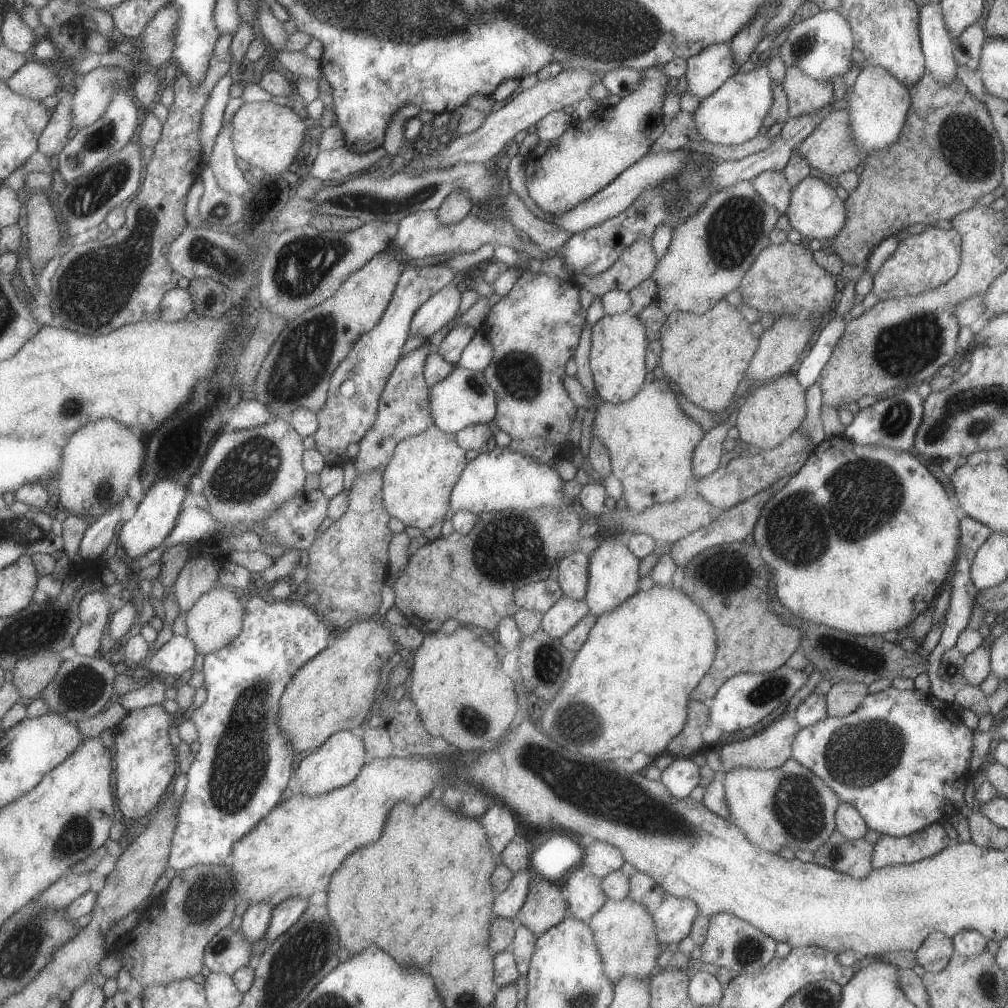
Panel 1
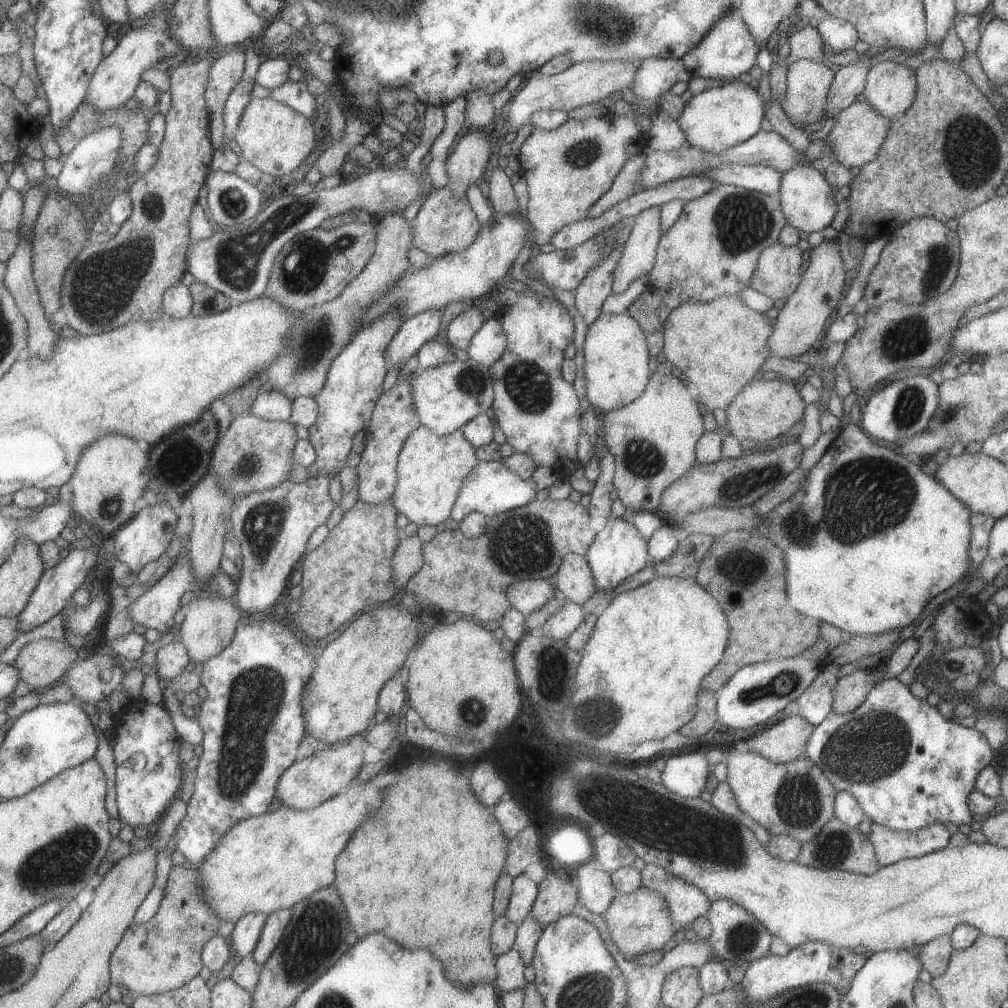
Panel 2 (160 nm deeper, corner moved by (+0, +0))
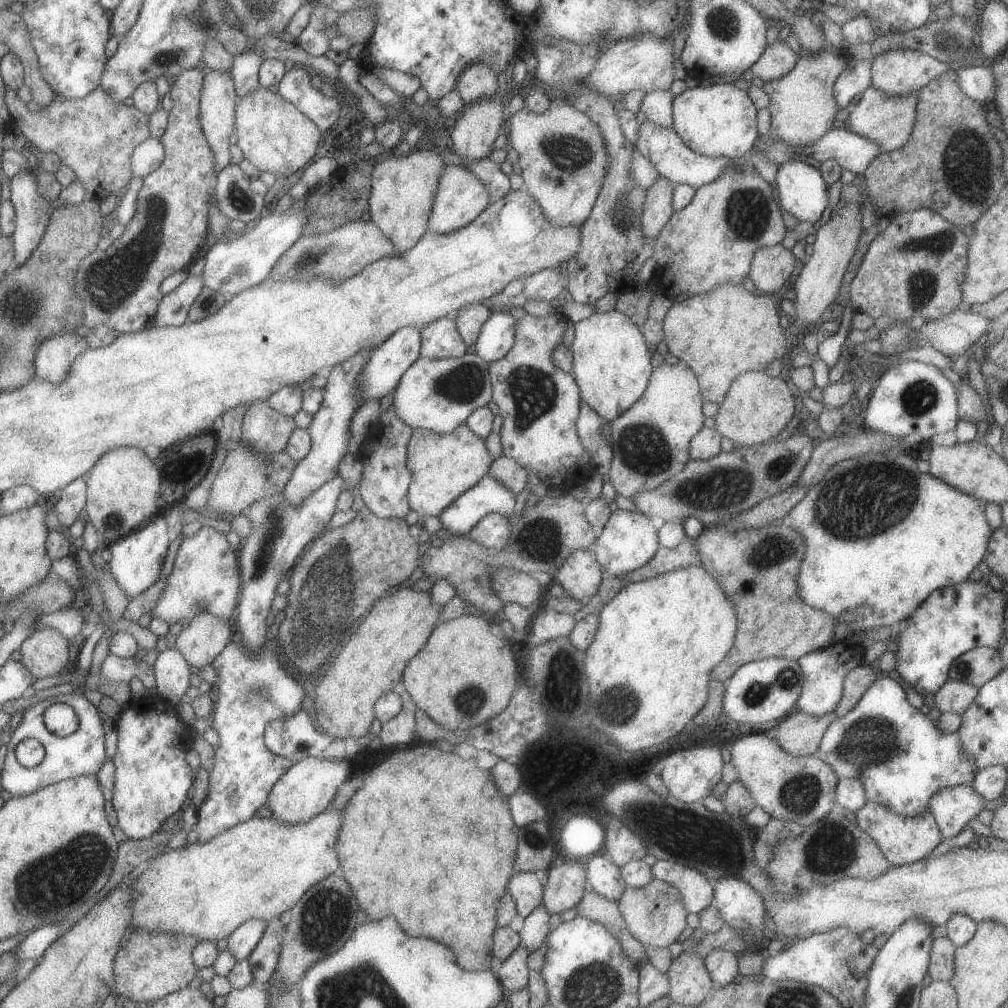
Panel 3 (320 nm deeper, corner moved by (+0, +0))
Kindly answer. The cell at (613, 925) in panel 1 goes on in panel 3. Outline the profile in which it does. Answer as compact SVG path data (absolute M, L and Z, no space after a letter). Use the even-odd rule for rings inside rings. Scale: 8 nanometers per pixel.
M653 879L639 888L626 885L617 904L627 930L634 936L635 942L643 946L667 947L687 928L685 916L688 912L682 904L681 895L673 885L662 880Z

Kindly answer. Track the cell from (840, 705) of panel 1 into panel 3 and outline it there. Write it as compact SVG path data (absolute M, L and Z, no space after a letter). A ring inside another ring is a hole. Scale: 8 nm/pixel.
M859 663L844 676L842 682L842 695L836 709L833 711L837 717L847 714L857 701L865 694L869 685L876 679L878 672L865 663Z

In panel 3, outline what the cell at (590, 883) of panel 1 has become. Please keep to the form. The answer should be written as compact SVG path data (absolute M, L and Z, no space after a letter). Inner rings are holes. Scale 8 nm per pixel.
M599 852L585 861L587 889L595 891L610 901L618 901L626 884L620 875L620 867L606 853Z

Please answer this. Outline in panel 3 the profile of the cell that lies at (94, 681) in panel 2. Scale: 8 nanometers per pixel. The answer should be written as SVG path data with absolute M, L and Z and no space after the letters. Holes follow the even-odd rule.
M110 653L101 662L100 672L101 677L110 681L128 683L131 678L136 677L149 688L155 686L155 683L153 684L154 670L151 670L144 660L135 660L135 657L122 659Z

